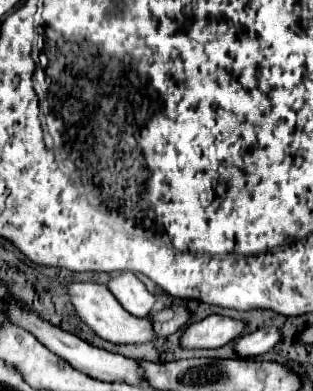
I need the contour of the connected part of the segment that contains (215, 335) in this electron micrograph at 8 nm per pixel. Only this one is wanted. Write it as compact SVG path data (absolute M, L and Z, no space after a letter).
M211 314L199 322L191 322L185 326L179 346L181 348L219 348L233 342L245 324L241 320L231 320L225 316Z

